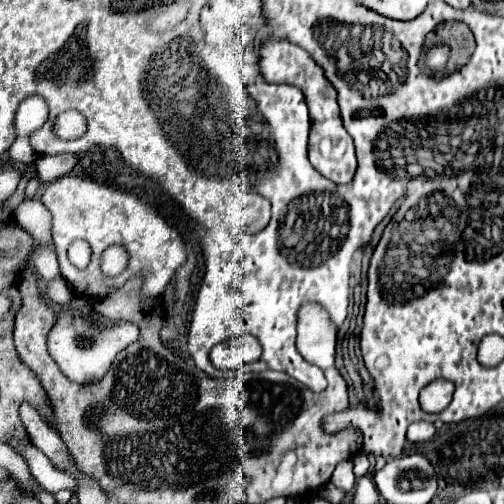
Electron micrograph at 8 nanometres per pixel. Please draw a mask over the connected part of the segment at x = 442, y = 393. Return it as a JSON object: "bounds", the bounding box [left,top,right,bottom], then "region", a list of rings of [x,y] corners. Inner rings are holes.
{"bounds":[419,379,454,407],"region":[[[438,379],[421,390],[419,402],[421,407],[447,407],[454,393],[452,382]]]}

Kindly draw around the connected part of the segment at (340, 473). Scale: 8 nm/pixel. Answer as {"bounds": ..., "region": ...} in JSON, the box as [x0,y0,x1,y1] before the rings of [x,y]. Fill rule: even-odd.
{"bounds":[330,461,356,491],"region":[[[342,461],[340,465],[336,465],[330,481],[340,489],[350,491],[356,485],[356,477],[354,477],[354,471],[352,471],[352,461]]]}

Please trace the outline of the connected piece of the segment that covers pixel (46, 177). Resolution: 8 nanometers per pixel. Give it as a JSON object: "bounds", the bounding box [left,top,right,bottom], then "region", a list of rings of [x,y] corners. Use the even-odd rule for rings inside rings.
{"bounds":[35,153,76,183],"region":[[[62,153],[62,155],[40,155],[35,161],[37,176],[40,181],[48,183],[68,175],[74,165],[76,165],[76,157]]]}

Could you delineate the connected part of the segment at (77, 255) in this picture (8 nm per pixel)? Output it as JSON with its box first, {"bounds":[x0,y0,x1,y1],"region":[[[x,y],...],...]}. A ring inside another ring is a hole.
{"bounds":[68,241,90,269],"region":[[[74,241],[68,249],[68,257],[78,269],[86,269],[90,261],[90,245],[86,241]]]}

